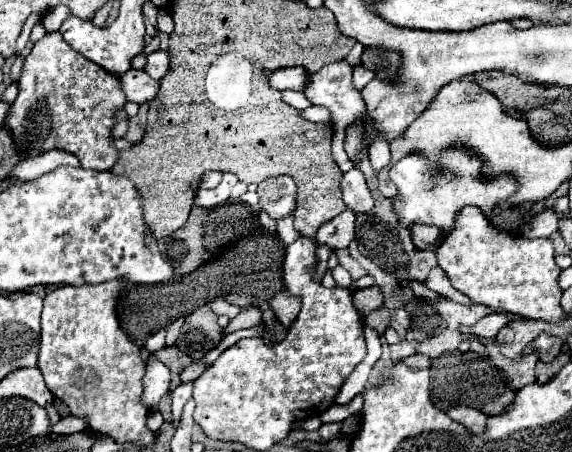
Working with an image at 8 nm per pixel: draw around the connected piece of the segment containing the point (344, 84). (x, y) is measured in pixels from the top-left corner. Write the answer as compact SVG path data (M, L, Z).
M340 60L340 62L332 62L332 64L326 64L322 66L318 72L312 72L310 74L310 80L306 84L306 88L302 90L304 96L312 102L312 104L320 104L320 106L326 106L330 112L332 112L332 124L336 128L336 138L332 138L332 154L334 154L334 162L338 162L340 170L346 172L348 170L348 156L344 152L344 140L346 140L346 130L348 128L354 128L358 124L366 126L370 124L370 118L366 118L366 104L360 96L360 90L354 88L352 84L352 66L346 62L346 60Z

